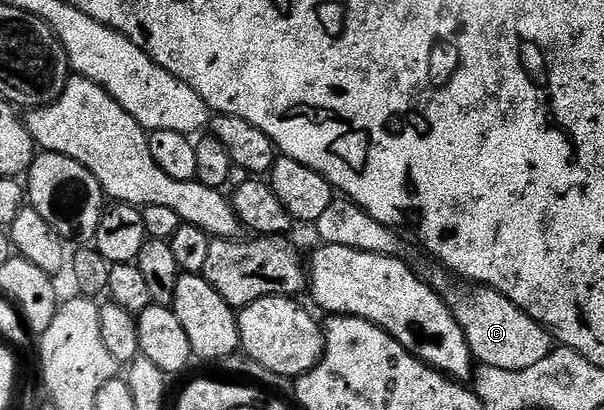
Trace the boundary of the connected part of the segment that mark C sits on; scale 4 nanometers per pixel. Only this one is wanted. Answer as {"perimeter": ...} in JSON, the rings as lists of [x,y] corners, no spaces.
{"perimeter":[[[443,268],[436,269],[428,275],[428,282],[449,305],[457,324],[464,331],[465,340],[468,341],[470,352],[477,364],[514,372],[544,361],[544,357],[554,349],[551,332],[538,322],[532,321],[502,294],[490,288],[477,288],[476,295],[461,294],[450,287],[449,274]]]}

